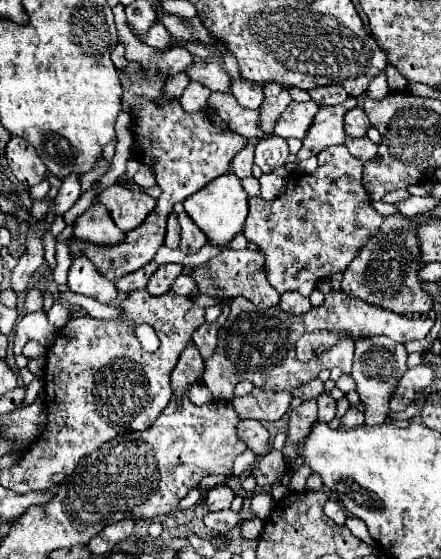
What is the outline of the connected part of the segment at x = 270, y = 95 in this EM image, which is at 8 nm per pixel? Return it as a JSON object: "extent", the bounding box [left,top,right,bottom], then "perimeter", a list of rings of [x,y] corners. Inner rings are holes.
{"extent":[259,85,293,135],"perimeter":[[[263,85],[265,89],[265,101],[261,103],[259,117],[261,117],[261,131],[265,135],[273,133],[273,125],[277,117],[285,111],[285,107],[293,101],[289,91],[281,85]]]}

